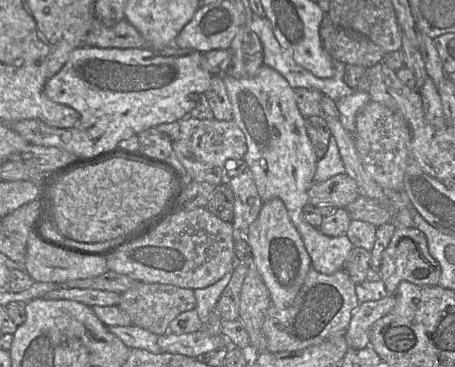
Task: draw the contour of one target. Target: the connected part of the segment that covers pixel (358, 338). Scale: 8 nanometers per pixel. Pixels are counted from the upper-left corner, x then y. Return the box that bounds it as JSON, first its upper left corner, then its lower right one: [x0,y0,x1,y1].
[345,294,395,349]

